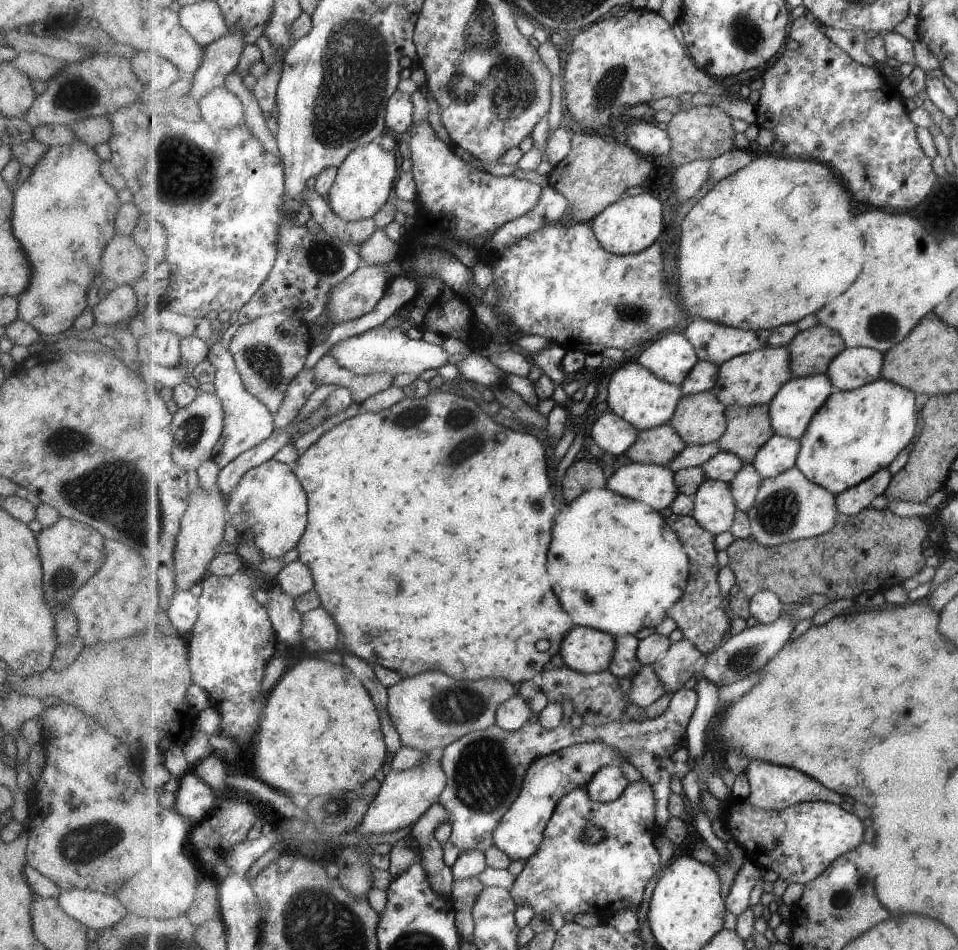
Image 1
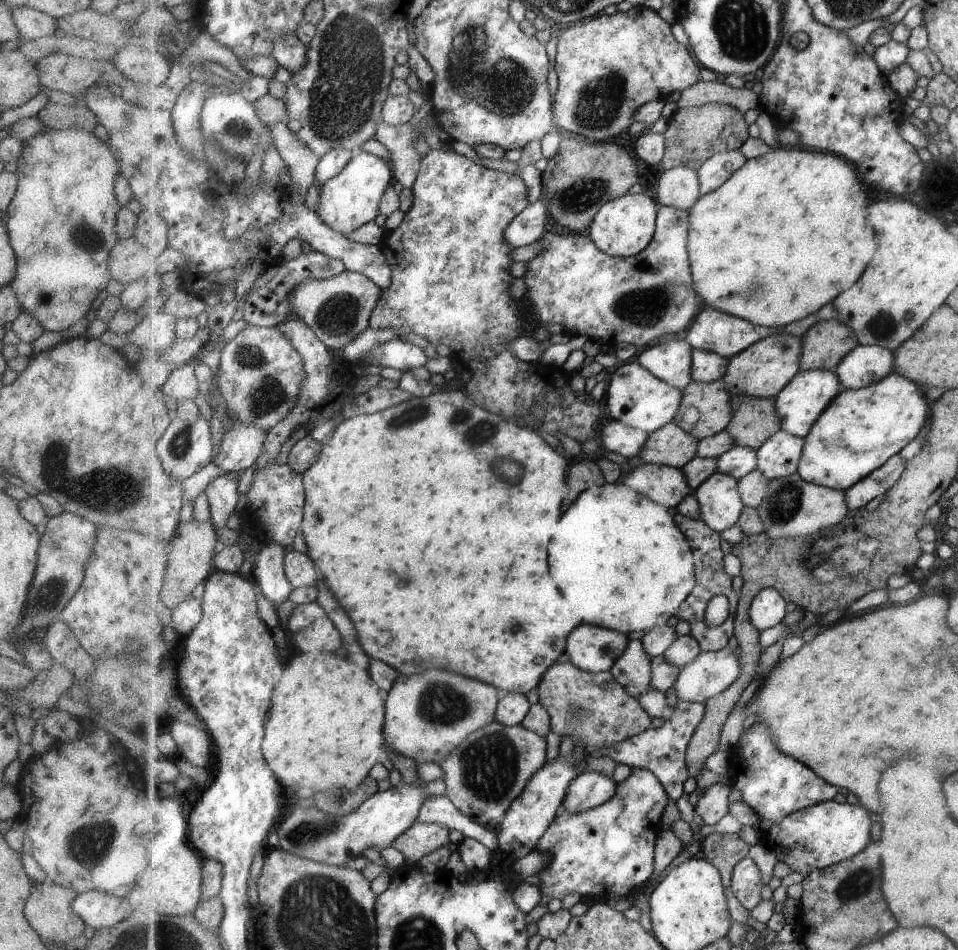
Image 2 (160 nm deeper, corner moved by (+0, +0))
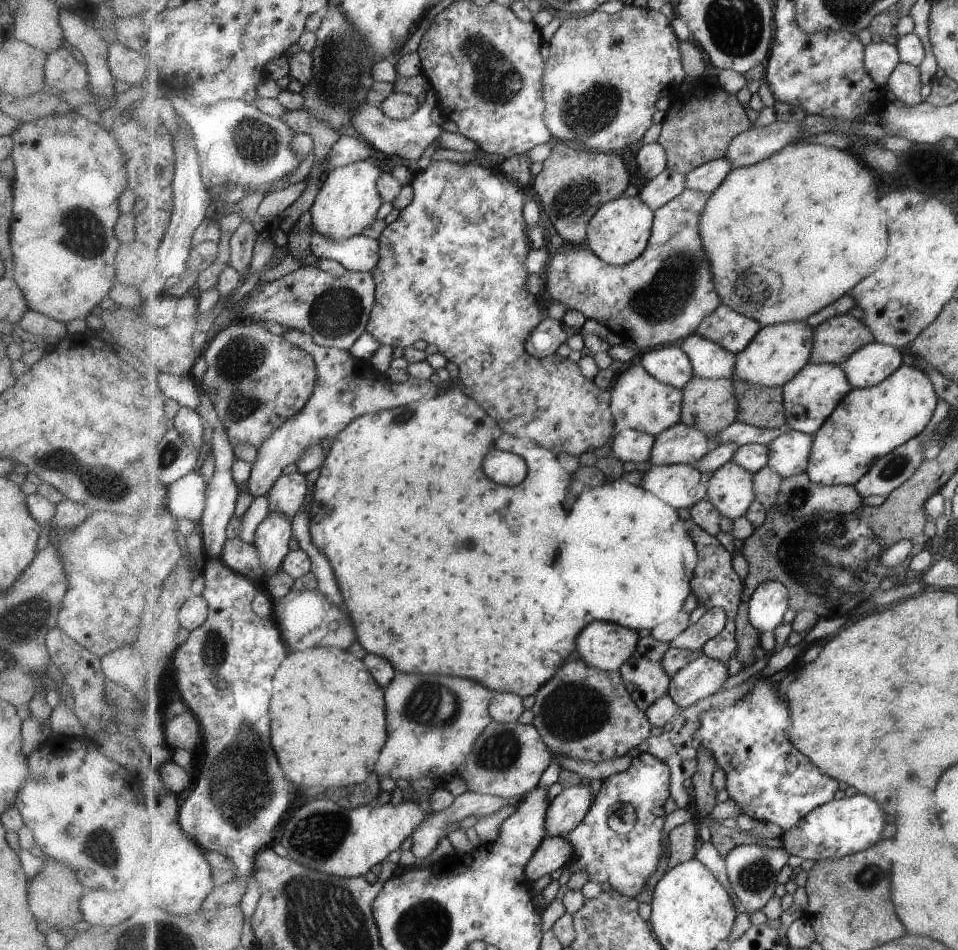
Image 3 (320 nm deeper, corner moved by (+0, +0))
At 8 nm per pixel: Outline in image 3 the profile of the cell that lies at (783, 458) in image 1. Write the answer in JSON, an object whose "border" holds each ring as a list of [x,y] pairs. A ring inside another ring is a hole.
{"border":[[[791,430],[769,444],[769,466],[780,476],[793,477],[807,472],[815,435]]]}

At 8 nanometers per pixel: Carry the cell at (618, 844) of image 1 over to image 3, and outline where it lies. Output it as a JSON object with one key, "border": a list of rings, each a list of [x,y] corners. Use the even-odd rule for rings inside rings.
{"border":[[[647,753],[634,758],[625,772],[606,778],[583,823],[562,836],[575,848],[568,872],[587,872],[590,881],[607,882],[615,891],[639,898],[666,855],[668,837],[663,836],[663,828],[668,816],[665,804],[672,798],[670,787],[667,764]]]}

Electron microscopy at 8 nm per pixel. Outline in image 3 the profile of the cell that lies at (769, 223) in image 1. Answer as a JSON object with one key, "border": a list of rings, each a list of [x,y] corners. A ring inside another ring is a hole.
{"border":[[[798,143],[781,148],[759,164],[733,169],[712,194],[699,220],[722,304],[757,320],[762,327],[803,322],[879,270],[887,257],[889,220],[881,210],[879,186],[869,169],[854,151]]]}

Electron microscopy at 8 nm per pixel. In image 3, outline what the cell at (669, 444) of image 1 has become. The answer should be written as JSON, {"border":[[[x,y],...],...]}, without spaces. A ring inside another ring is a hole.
{"border":[[[684,423],[675,424],[656,437],[651,465],[695,465],[709,453],[705,433]]]}

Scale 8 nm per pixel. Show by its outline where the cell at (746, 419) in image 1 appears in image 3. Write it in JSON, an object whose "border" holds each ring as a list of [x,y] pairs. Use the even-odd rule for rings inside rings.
{"border":[[[733,378],[735,396],[738,398],[739,417],[737,422],[757,426],[761,430],[777,430],[787,423],[784,408],[784,388],[765,388],[751,382]]]}

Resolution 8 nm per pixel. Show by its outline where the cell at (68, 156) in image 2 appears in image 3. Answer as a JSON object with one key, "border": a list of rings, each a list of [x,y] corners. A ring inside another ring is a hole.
{"border":[[[74,110],[65,114],[65,116],[45,116],[35,120],[35,122],[19,123],[19,126],[11,132],[11,148],[10,158],[14,166],[14,174],[12,179],[12,220],[9,226],[9,241],[11,248],[11,256],[13,256],[13,270],[11,270],[11,278],[17,288],[23,294],[27,309],[35,310],[43,316],[49,316],[57,322],[64,325],[66,322],[74,319],[85,319],[95,305],[100,305],[101,300],[108,297],[111,286],[116,282],[114,272],[114,257],[120,244],[113,232],[115,220],[119,217],[118,210],[119,194],[128,187],[125,176],[125,164],[123,156],[115,142],[115,138],[111,132],[107,132],[96,122],[91,123],[89,120],[82,118]]]}

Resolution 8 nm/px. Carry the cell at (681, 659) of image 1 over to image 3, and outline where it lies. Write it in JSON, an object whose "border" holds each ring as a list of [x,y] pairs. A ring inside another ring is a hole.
{"border":[[[711,607],[696,624],[677,636],[670,644],[673,648],[697,652],[703,646],[723,632],[728,624],[727,612],[722,607]]]}

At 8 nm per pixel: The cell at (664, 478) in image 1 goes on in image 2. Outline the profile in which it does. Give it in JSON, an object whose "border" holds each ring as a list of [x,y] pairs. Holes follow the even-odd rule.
{"border":[[[644,463],[622,476],[621,483],[664,507],[679,507],[695,491],[681,468]]]}

